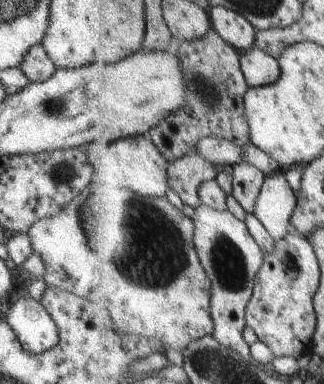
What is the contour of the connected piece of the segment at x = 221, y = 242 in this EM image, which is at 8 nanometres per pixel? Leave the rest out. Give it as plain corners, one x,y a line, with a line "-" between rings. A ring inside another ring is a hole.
201,204
194,210
196,233
195,245
204,270
212,281
212,316
215,322
213,337
225,348
250,359
251,347
243,339
243,331
248,326
246,311
254,296
256,279
266,261
266,253
258,240
250,232
248,225
231,210
216,210

